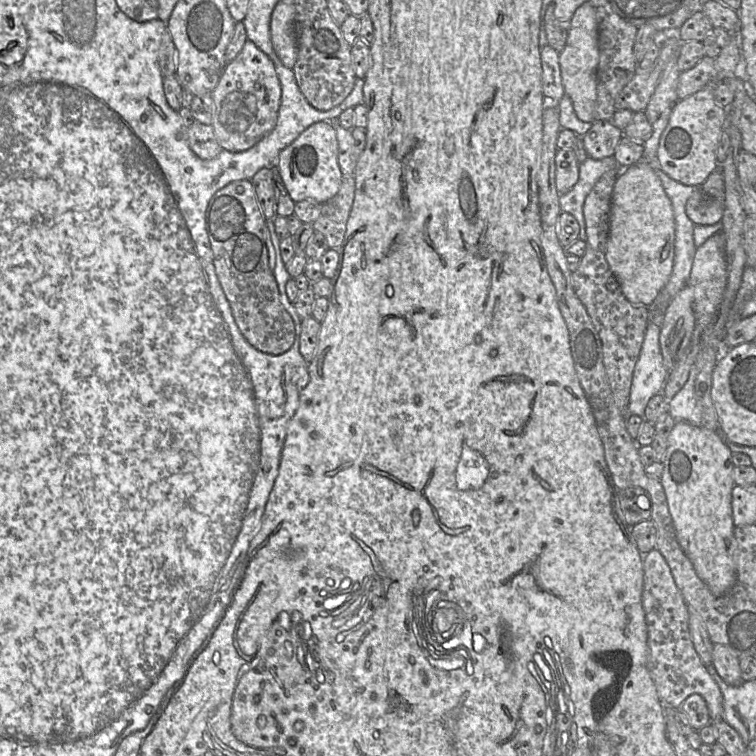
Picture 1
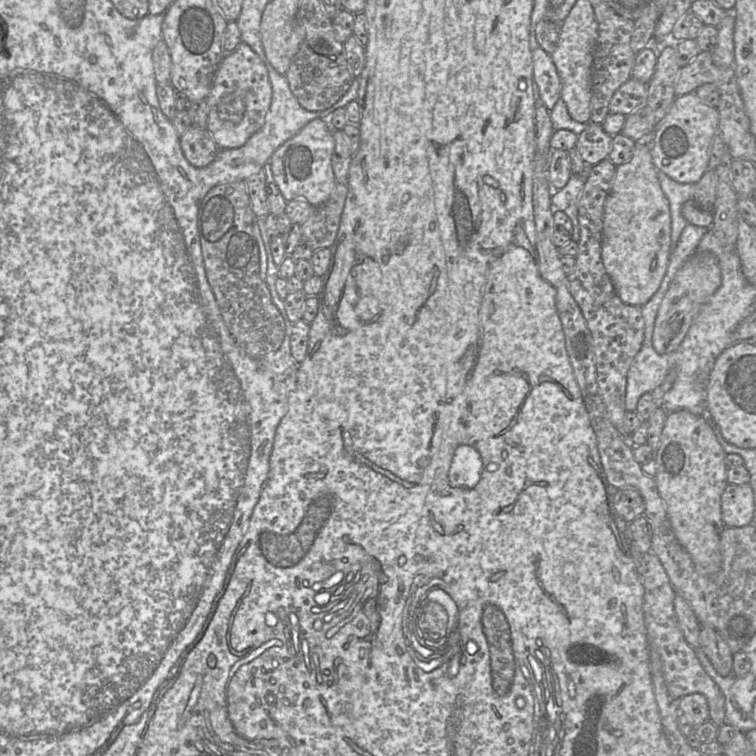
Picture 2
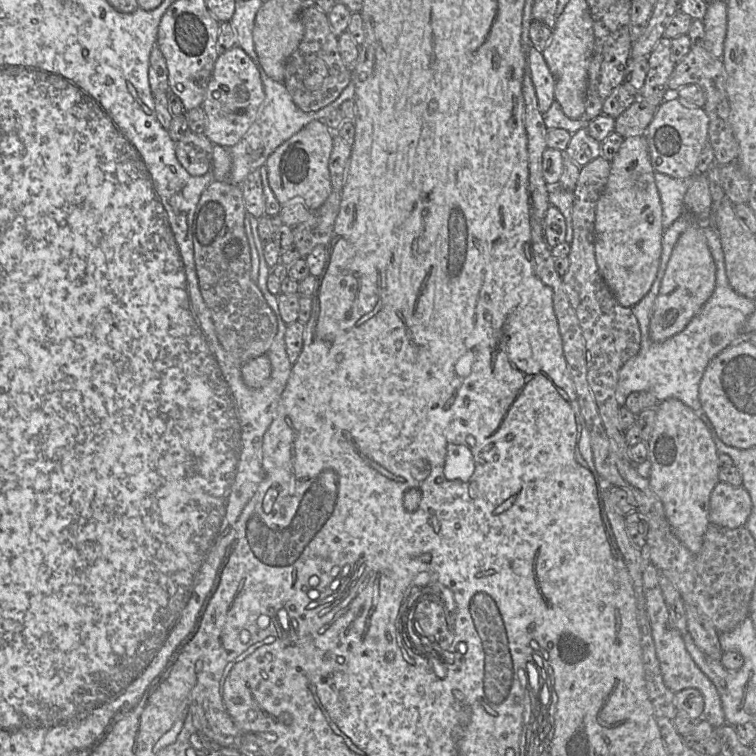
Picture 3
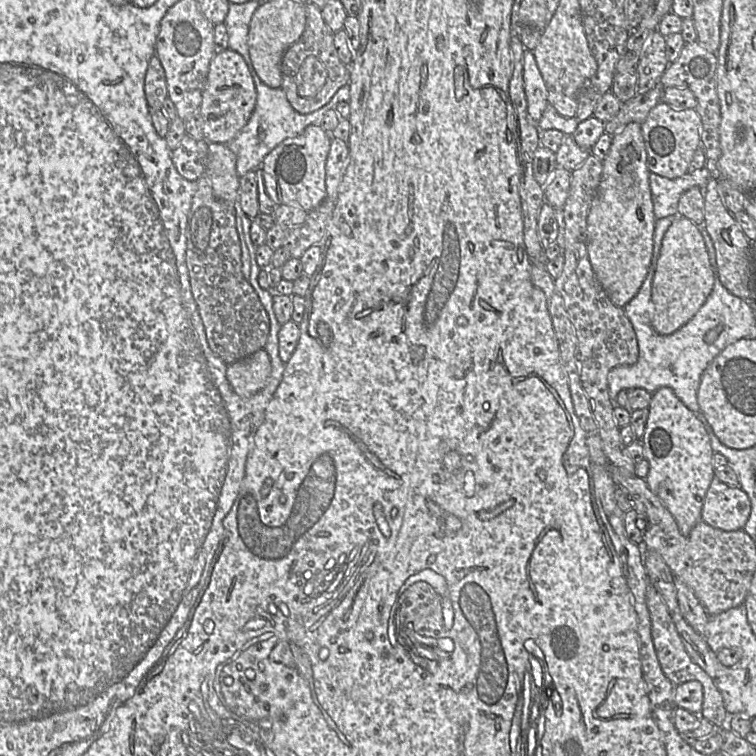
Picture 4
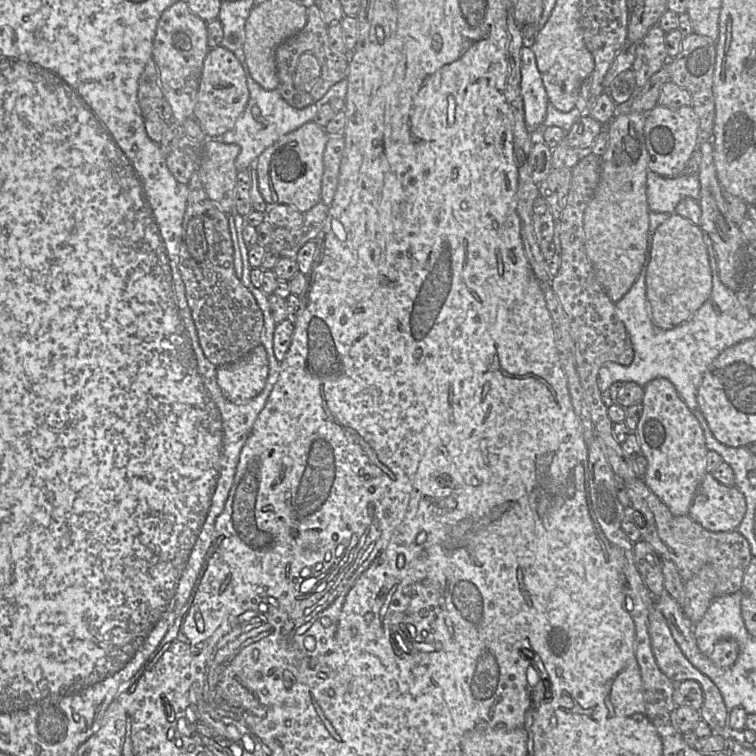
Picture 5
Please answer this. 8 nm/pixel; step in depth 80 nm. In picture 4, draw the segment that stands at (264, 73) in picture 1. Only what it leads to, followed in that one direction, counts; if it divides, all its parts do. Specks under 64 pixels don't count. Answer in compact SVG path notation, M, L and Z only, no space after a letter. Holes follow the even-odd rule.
M230 48L215 53L199 107L204 139L209 143L228 144L248 123L256 101L255 83L243 56Z

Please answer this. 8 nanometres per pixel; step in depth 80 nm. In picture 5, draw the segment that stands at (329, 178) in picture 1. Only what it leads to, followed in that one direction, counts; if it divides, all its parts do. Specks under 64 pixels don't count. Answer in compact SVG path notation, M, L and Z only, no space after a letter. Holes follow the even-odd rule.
M311 121L281 137L260 154L253 168L258 176L259 191L268 205L287 204L302 213L306 213L321 201L323 155L328 137L325 129Z

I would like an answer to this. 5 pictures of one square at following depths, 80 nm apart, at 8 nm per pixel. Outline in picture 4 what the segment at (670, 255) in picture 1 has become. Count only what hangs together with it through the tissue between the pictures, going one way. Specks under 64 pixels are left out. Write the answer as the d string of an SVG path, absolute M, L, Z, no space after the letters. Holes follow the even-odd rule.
M630 123L613 135L598 193L590 209L587 247L595 276L611 302L624 308L639 292L652 263L654 215L650 171L641 124Z

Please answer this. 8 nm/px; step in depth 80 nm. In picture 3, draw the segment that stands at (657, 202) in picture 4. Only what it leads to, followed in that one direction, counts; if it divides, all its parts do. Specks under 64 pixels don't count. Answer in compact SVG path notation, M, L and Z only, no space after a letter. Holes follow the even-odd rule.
M655 172L654 177L663 210L663 227L667 229L684 214L684 197L695 176L676 179L669 175Z

